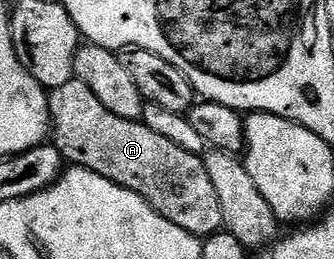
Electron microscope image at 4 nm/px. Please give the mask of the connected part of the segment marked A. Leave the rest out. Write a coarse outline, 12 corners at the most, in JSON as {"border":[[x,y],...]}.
{"border":[[87,83],[48,90],[62,162],[167,223],[222,232],[198,154],[119,119]]}

